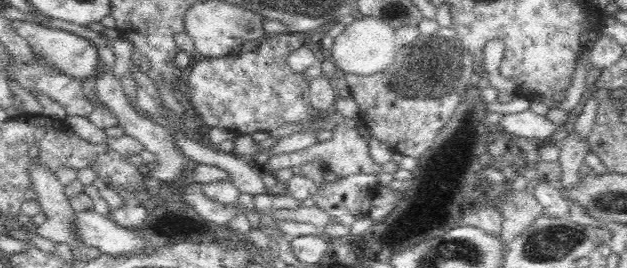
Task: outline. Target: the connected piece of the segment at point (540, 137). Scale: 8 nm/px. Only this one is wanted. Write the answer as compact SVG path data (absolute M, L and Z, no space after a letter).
M541 109L505 114L498 125L505 134L537 142L547 142L548 138L557 131L557 125L545 118L544 111Z

